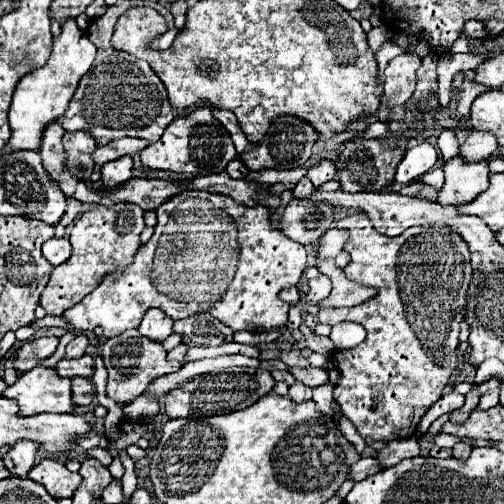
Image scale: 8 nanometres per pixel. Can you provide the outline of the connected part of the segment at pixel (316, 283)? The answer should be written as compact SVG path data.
M319 275L319 277L315 277L315 279L309 281L309 287L311 289L307 293L307 301L309 303L319 303L319 301L323 301L329 295L331 281L329 281L327 275Z

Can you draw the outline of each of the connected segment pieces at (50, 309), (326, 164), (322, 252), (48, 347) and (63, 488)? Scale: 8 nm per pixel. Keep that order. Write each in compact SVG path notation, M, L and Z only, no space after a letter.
M117 203L115 207L97 205L93 211L83 213L75 221L75 225L71 229L71 237L69 237L71 245L73 245L73 255L69 257L69 261L65 261L63 265L59 265L59 267L53 269L49 283L43 289L43 293L41 293L39 305L47 311L47 315L63 315L71 305L77 305L87 293L91 293L103 281L105 275L117 273L117 271L123 271L125 267L129 267L133 263L135 251L141 245L139 235L143 231L143 227L145 227L145 223L143 223L143 211L141 211L139 205L133 205L133 203Z
M323 159L323 161L315 163L313 167L309 167L307 179L309 179L309 181L315 185L315 189L317 189L317 187L321 187L323 183L335 179L335 173L337 173L337 171L335 171L335 165L333 165L331 161Z
M329 229L319 247L317 247L317 259L329 259L329 257L337 257L337 253L343 249L347 241L347 231L341 231L341 229Z
M41 337L41 339L31 339L23 343L15 353L17 375L21 375L23 371L31 371L41 359L47 359L49 355L53 355L57 345L59 345L57 337Z
M43 459L39 465L35 465L27 473L27 479L35 481L35 483L41 483L55 499L73 497L75 487L81 483L81 475L79 473L71 473L57 459Z

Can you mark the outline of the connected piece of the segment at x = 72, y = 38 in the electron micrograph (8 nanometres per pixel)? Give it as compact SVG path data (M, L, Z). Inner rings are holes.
M73 19L65 21L65 25L61 27L61 35L53 41L53 53L51 53L47 65L25 75L15 89L13 103L9 109L9 125L11 125L9 147L11 147L11 151L23 151L23 149L39 151L45 127L51 121L57 121L67 111L67 107L75 95L75 87L77 87L79 79L89 71L89 67L95 59L95 53L97 53L95 45L77 27L77 23Z

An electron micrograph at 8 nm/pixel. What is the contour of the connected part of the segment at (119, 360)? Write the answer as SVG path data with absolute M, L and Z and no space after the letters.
M127 333L119 335L119 337L113 337L109 339L105 345L103 345L103 361L105 361L105 367L109 371L109 381L107 381L107 397L111 397L115 403L119 405L127 405L131 403L135 397L139 397L147 385L163 375L169 375L169 373L175 373L177 369L181 369L185 363L189 361L195 361L195 359L201 359L205 357L207 351L201 351L199 347L195 349L189 349L189 355L183 359L183 361L167 361L167 351L163 349L161 343L155 343L155 341L149 341L141 335L133 335L133 337L127 337Z

